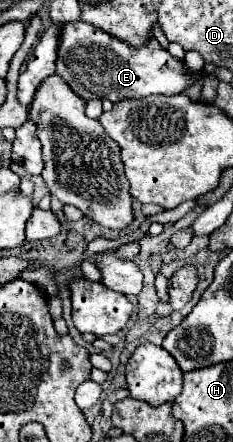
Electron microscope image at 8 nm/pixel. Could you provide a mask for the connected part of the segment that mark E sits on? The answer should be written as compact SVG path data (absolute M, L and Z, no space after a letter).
M83 20L65 22L61 26L61 44L57 46L57 74L77 92L83 100L107 98L121 102L129 98L145 98L153 94L181 94L197 78L189 76L183 62L175 60L167 50L151 40L143 48L131 48L121 40L97 30Z

